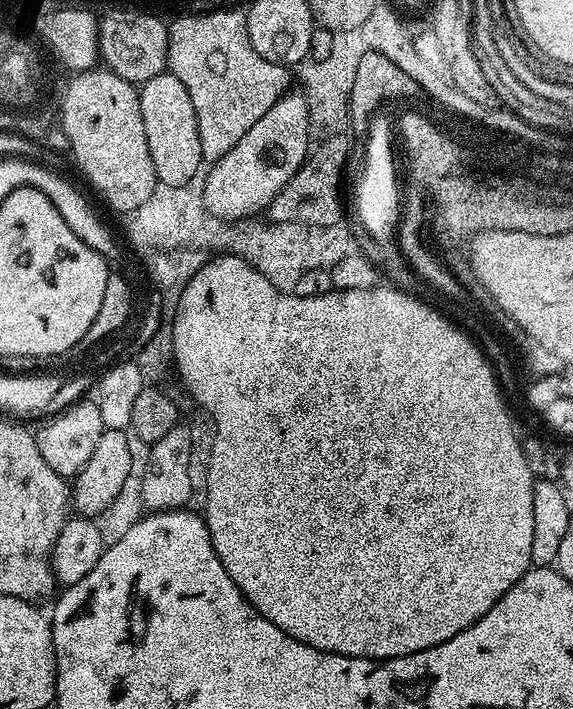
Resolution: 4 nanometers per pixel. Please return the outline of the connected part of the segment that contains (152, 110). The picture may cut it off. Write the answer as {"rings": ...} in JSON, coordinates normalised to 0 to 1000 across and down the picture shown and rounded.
{"rings":[[[298,99],[276,103],[253,118],[243,120],[248,172],[255,178],[255,200],[262,206],[262,223],[269,228],[272,252],[300,262],[318,262],[344,252],[349,226],[358,224],[346,189],[346,172],[339,144],[325,133],[325,121]]]}

